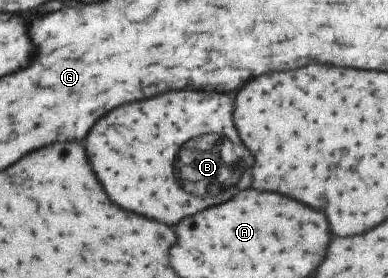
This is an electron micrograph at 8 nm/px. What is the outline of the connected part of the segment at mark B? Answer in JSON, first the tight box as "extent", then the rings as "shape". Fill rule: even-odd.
{"extent":[86,89,252,225],"shape":[[[186,89],[128,103],[110,111],[92,127],[86,137],[86,153],[114,203],[126,211],[142,213],[150,219],[164,221],[166,225],[176,225],[182,217],[228,201],[252,184],[252,179],[240,181],[242,177],[236,173],[238,157],[232,143],[240,145],[242,141],[234,127],[232,111],[234,97],[214,91]],[[206,133],[226,135],[226,141]],[[192,137],[198,137],[198,141],[188,141]]]}

